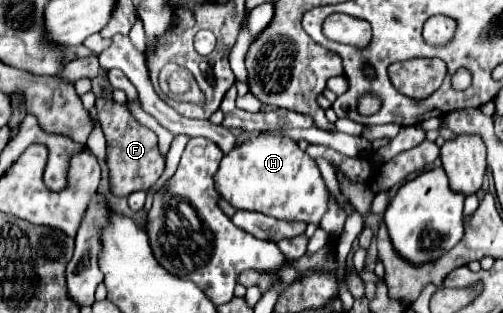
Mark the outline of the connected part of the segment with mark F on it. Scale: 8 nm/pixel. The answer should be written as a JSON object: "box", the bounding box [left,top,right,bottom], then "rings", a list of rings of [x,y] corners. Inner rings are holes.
{"box":[97,98,165,196],"rings":[[[97,98],[97,116],[107,138],[107,166],[111,174],[111,192],[115,196],[127,196],[135,190],[149,190],[165,170],[165,160],[159,154],[157,134],[139,124],[127,106],[121,106],[107,98]]]}

